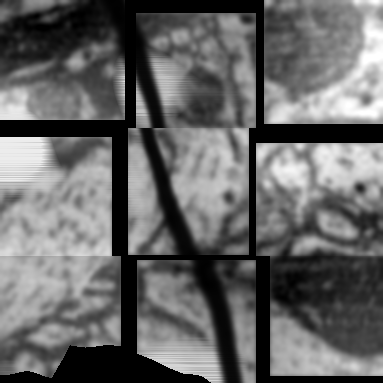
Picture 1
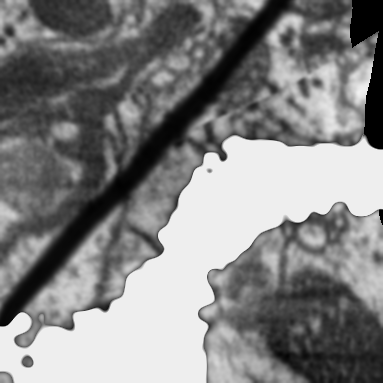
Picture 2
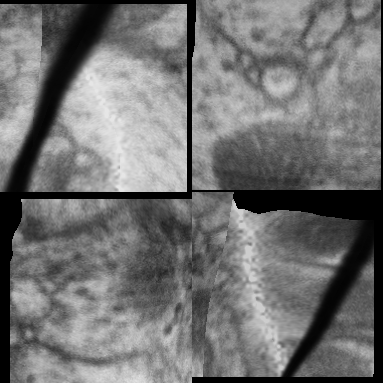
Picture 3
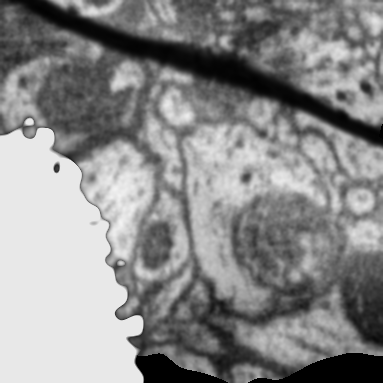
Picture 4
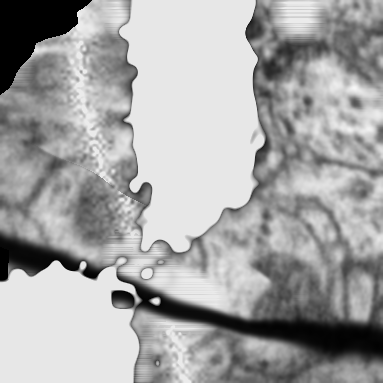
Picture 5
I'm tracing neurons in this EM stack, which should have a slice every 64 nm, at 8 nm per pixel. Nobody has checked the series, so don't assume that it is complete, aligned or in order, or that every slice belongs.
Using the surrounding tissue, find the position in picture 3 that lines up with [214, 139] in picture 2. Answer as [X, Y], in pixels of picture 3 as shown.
[179, 370]

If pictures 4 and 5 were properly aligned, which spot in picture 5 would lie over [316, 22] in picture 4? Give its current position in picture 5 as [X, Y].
[333, 49]

